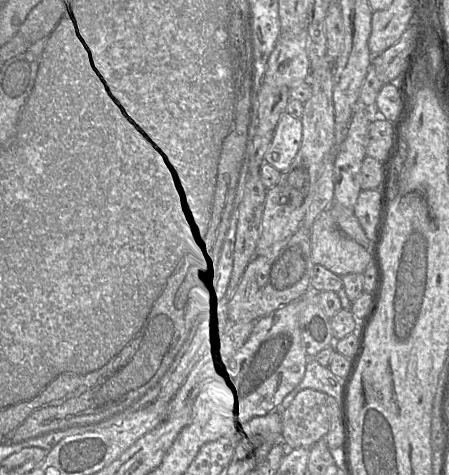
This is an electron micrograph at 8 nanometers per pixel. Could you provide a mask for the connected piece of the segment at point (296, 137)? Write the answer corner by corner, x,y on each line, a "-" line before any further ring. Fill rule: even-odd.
286,111
281,113
271,143
264,155
264,161
281,173
287,171
300,148
301,138
301,120

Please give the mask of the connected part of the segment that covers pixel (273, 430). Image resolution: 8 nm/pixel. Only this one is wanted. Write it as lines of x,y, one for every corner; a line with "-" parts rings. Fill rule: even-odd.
278,410
252,416
239,429
243,437
264,437
273,446
283,443
281,414

